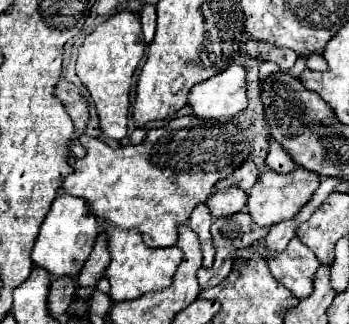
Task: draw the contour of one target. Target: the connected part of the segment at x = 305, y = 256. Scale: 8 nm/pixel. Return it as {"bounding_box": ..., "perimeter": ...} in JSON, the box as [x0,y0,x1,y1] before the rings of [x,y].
{"bounding_box":[250,236,320,298],"perimeter":[[[294,236],[286,250],[278,254],[270,254],[262,240],[256,240],[250,248],[266,260],[272,276],[280,284],[284,284],[296,298],[306,298],[310,294],[312,280],[320,262],[300,238]]]}

